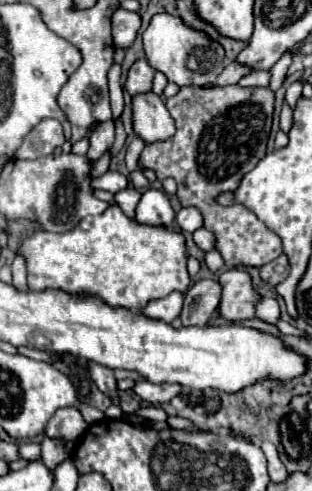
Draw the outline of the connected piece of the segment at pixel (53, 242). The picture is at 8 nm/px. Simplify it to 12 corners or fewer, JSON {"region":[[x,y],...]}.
{"region":[[118,205],[20,241],[32,291],[140,311],[190,285],[182,233]]}

